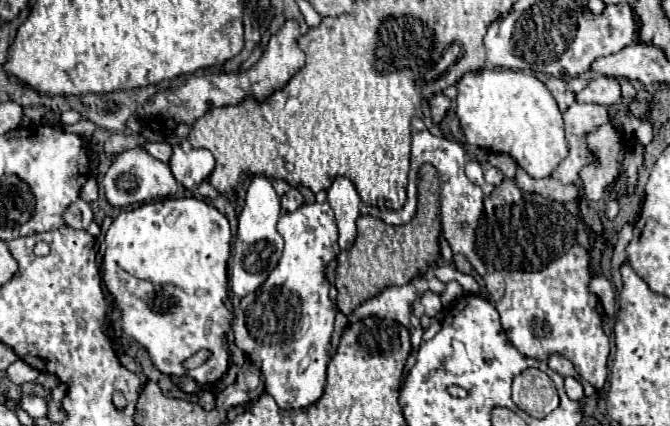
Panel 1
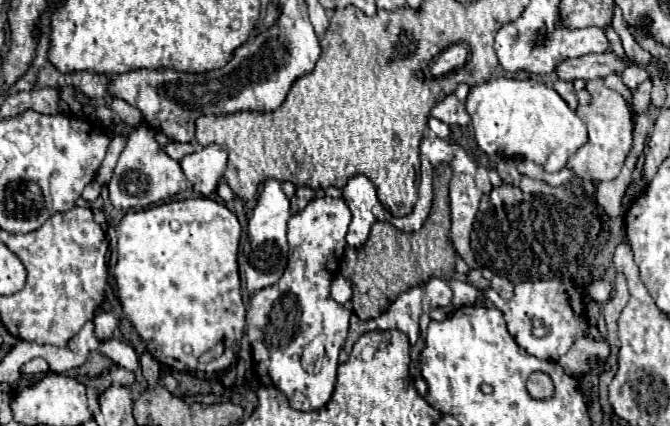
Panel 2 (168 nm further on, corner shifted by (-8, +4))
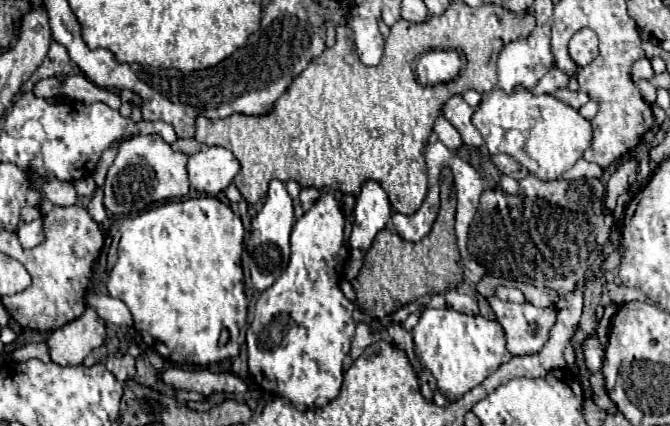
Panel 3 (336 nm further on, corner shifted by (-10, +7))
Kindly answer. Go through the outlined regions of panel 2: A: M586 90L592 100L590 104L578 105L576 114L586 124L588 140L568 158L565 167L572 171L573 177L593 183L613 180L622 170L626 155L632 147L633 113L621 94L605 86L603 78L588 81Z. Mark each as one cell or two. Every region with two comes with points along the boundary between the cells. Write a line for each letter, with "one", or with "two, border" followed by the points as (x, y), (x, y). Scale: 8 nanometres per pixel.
A: one

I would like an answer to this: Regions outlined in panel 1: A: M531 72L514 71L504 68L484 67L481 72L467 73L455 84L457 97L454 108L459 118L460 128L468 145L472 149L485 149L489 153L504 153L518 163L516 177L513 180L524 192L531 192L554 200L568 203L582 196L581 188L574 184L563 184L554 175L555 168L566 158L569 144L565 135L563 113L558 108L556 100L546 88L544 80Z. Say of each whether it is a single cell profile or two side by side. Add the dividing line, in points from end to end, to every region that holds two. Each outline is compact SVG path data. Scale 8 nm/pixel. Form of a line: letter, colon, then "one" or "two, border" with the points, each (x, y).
A: two, border (519, 168), (521, 167), (529, 175), (536, 178), (553, 175)

